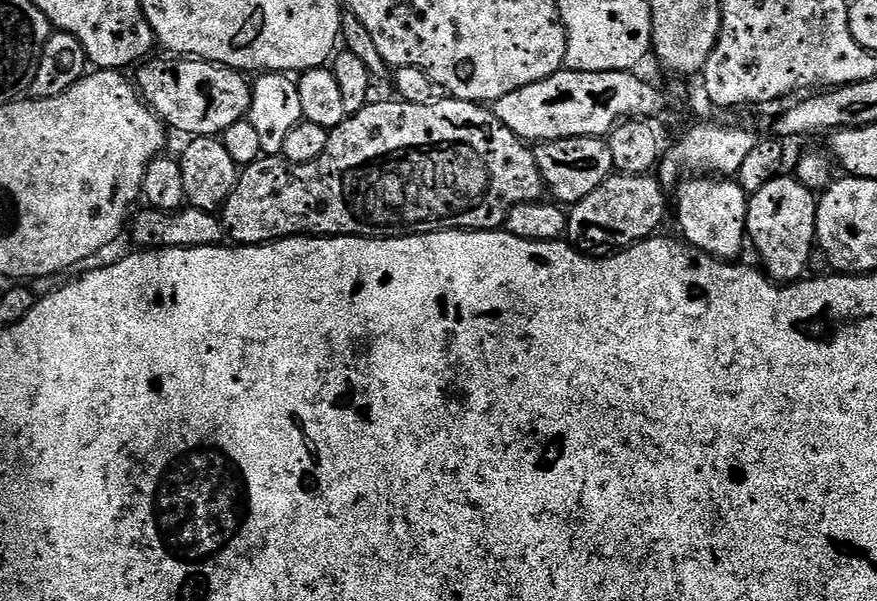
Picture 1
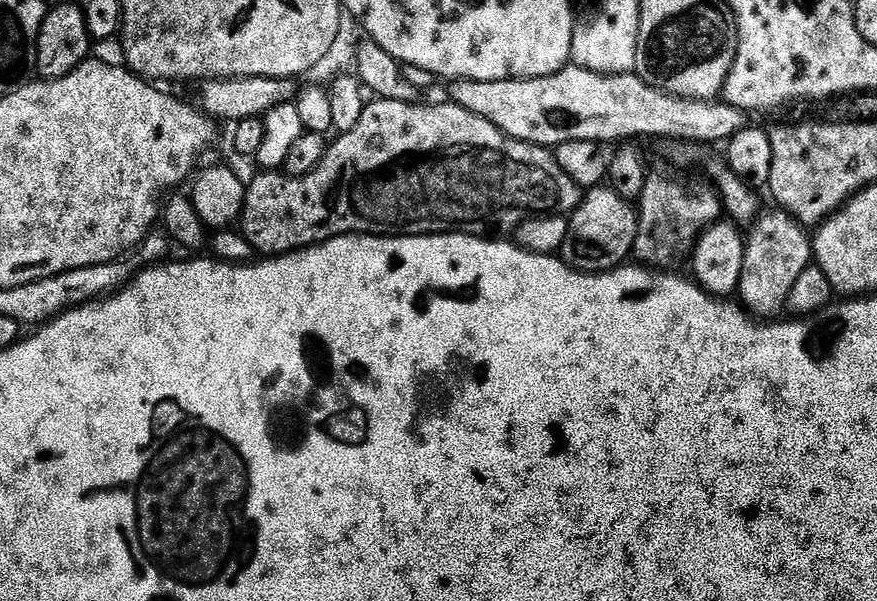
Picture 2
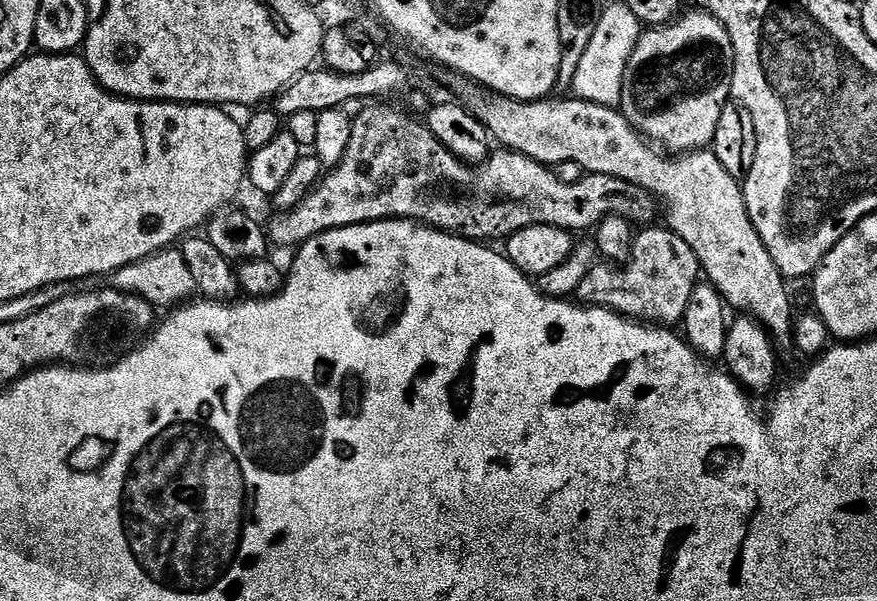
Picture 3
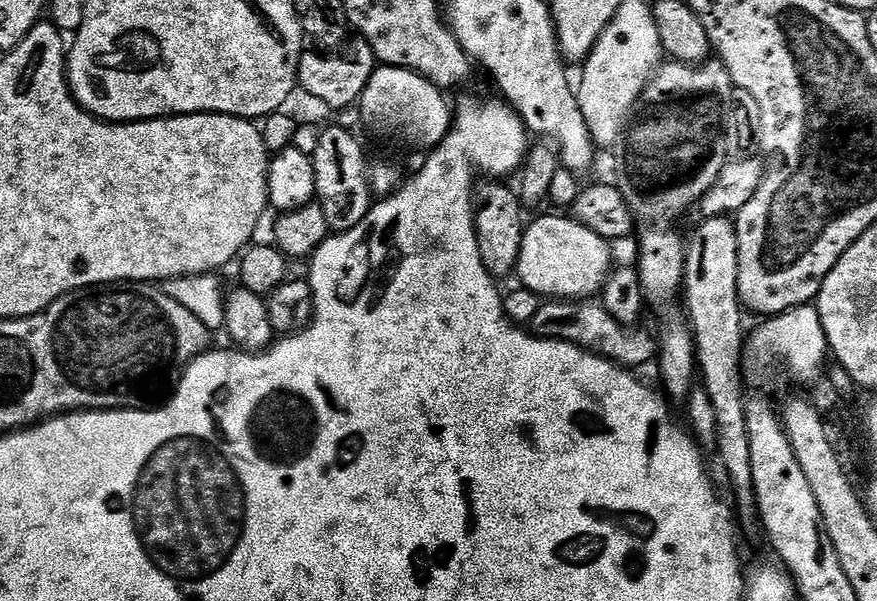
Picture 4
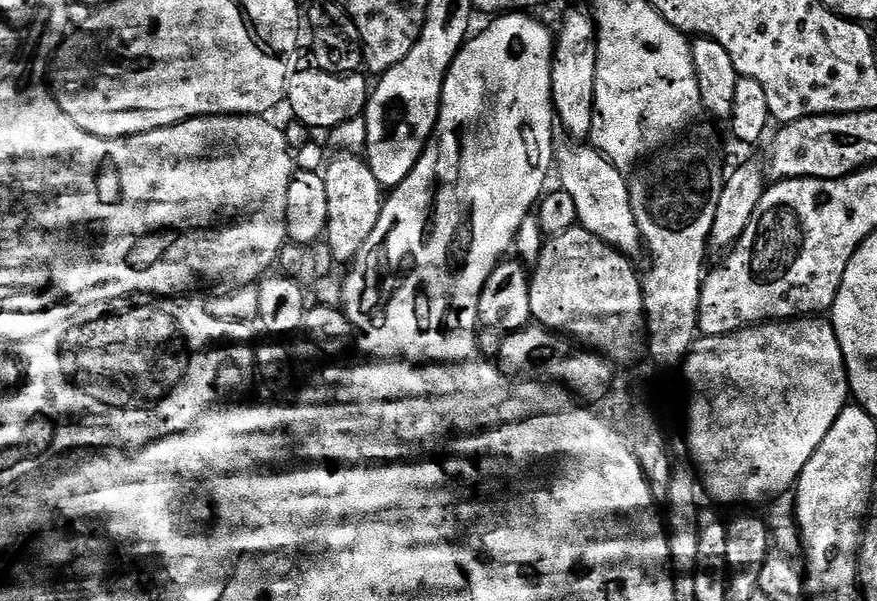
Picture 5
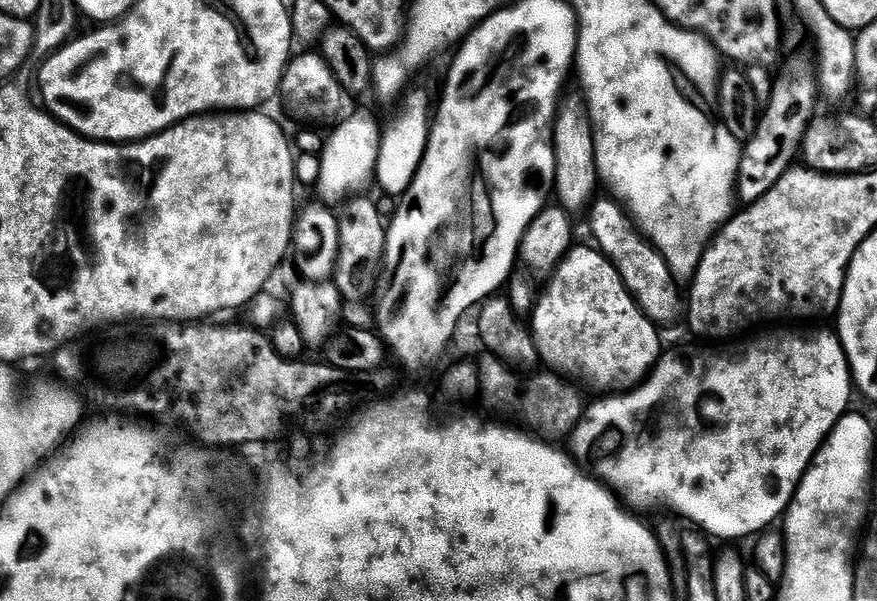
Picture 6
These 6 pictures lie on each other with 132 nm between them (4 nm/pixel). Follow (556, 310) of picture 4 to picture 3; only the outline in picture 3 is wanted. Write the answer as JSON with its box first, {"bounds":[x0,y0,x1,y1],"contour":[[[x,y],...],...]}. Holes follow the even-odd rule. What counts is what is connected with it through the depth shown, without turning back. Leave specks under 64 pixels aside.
{"bounds":[577,262,700,326],"contour":[[[604,262],[593,265],[577,292],[579,301],[584,304],[592,303],[595,307],[611,308],[620,315],[664,326],[676,326],[683,321],[693,290],[700,280],[697,276],[678,276],[666,280],[662,278],[636,280],[634,284],[628,282],[628,276],[624,278],[606,276],[604,270],[607,266],[608,264]]]}

